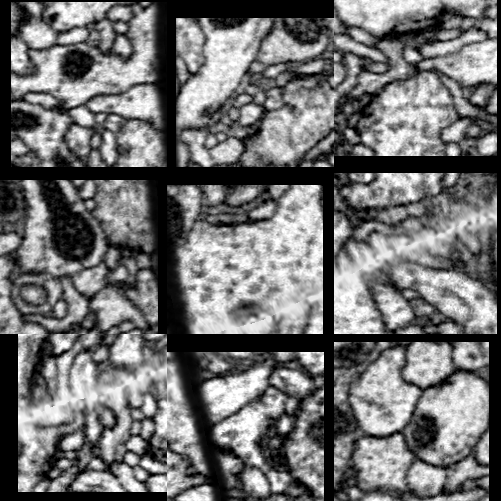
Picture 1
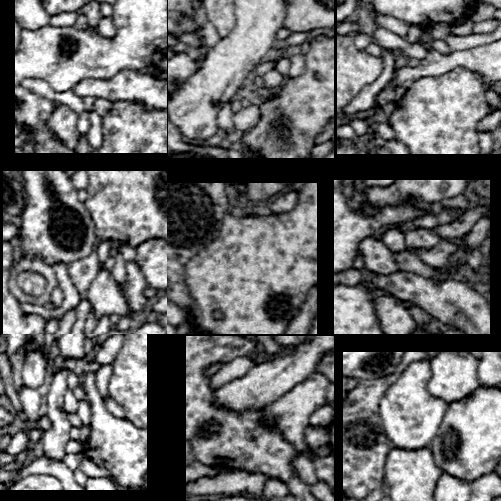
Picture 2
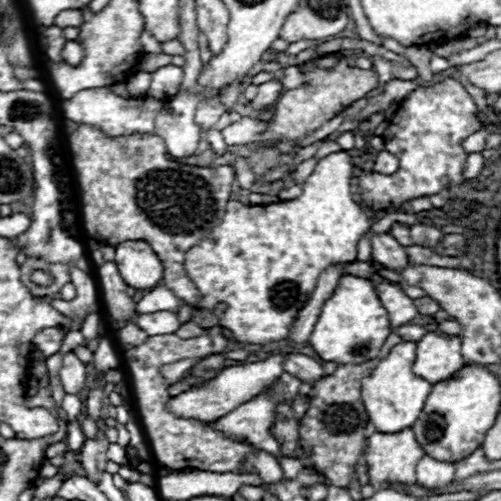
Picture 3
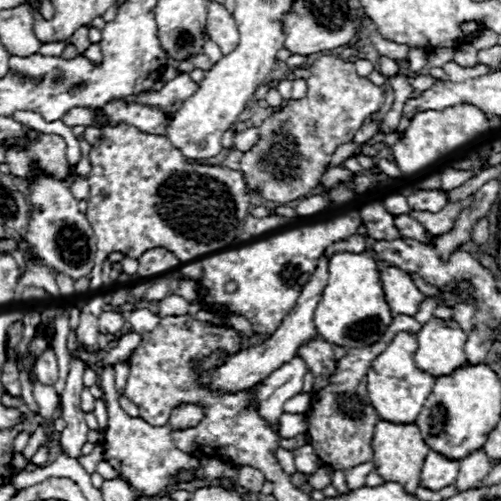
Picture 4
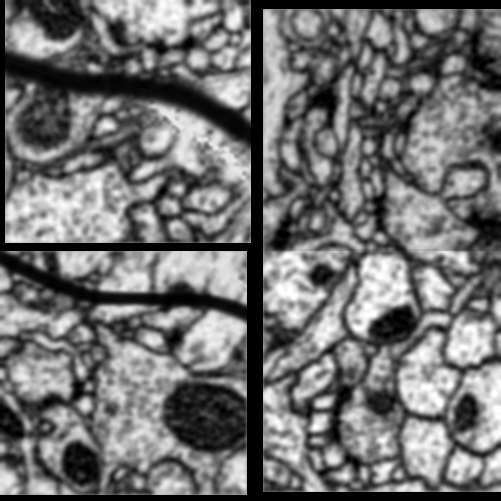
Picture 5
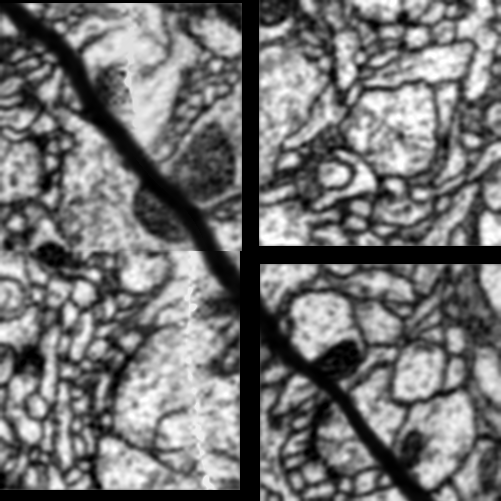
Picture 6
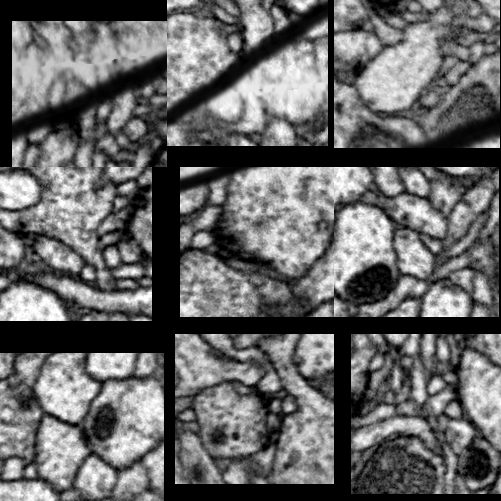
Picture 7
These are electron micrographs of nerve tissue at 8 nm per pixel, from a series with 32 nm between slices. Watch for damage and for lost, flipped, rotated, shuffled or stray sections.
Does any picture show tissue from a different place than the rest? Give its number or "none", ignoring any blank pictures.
none

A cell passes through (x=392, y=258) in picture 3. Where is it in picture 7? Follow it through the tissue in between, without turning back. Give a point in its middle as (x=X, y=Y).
(x=386, y=174)

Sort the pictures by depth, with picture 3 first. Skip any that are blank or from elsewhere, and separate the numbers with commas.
3, 1, 2, 4, 5, 6, 7

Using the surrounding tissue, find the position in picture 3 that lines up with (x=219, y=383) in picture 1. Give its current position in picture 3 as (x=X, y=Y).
(x=238, y=370)

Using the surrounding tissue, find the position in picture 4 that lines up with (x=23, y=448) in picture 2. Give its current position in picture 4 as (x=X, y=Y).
(x=40, y=450)

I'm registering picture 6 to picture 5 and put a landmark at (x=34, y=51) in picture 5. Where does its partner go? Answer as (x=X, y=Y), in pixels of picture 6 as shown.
(x=232, y=44)

